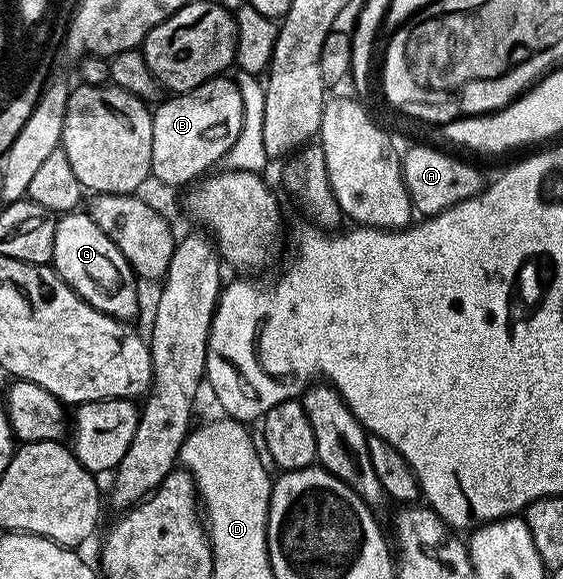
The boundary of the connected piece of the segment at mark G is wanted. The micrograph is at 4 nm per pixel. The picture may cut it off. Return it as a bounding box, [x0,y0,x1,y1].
[51,210,138,321]

